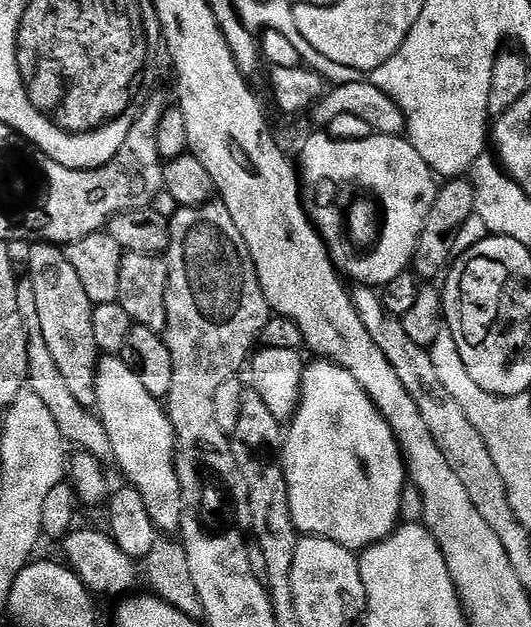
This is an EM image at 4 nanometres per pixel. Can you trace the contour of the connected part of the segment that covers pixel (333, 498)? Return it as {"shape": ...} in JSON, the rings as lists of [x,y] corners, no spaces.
{"shape":[[[316,358],[311,362],[303,369],[299,407],[286,424],[281,439],[281,466],[287,486],[289,513],[300,536],[316,535],[337,541],[337,545],[350,551],[362,553],[374,543],[388,539],[396,527],[400,526],[401,497],[404,487],[409,483],[407,465],[403,461],[393,429],[389,429],[389,421],[385,421],[365,389],[353,381],[353,373],[327,359]]]}

